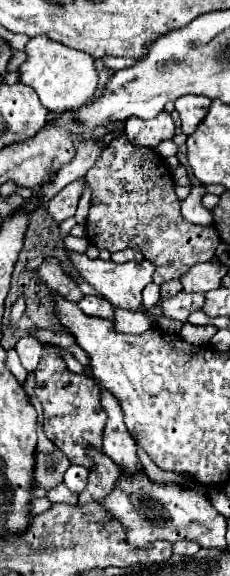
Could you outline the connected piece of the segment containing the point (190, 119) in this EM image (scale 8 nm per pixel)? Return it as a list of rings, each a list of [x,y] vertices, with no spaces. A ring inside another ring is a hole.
[[[184,96],[176,100],[176,110],[180,114],[184,134],[190,136],[198,128],[198,124],[206,118],[210,104],[212,100],[204,96]]]

